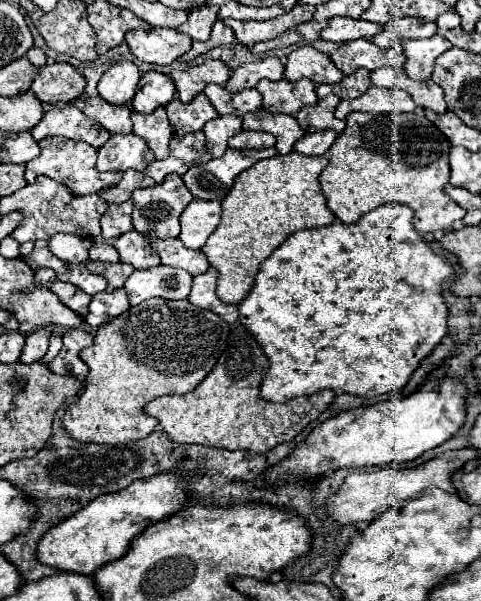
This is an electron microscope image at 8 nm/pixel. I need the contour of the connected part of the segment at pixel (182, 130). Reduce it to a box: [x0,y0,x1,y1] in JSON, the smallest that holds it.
[165,92,219,136]

